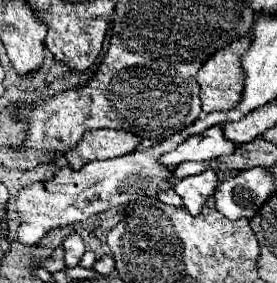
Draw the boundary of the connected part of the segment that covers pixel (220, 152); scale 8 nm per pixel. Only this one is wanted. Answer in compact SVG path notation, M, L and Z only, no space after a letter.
M213 126L203 134L187 138L177 150L163 154L161 162L169 166L177 166L187 160L215 160L221 156L229 156L235 152L235 144L225 138L221 126Z

